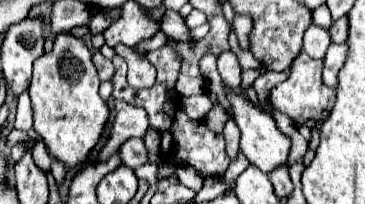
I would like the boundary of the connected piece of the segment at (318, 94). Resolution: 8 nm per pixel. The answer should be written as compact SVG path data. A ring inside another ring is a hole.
M302 52L294 60L292 70L290 70L290 76L284 82L280 82L278 86L272 88L272 106L276 110L280 106L280 112L288 114L296 126L302 126L302 124L314 126L319 118L328 116L328 112L334 106L336 92L322 82L322 66L324 66L322 60L312 60L308 54ZM320 102L324 102L324 106L320 106Z

